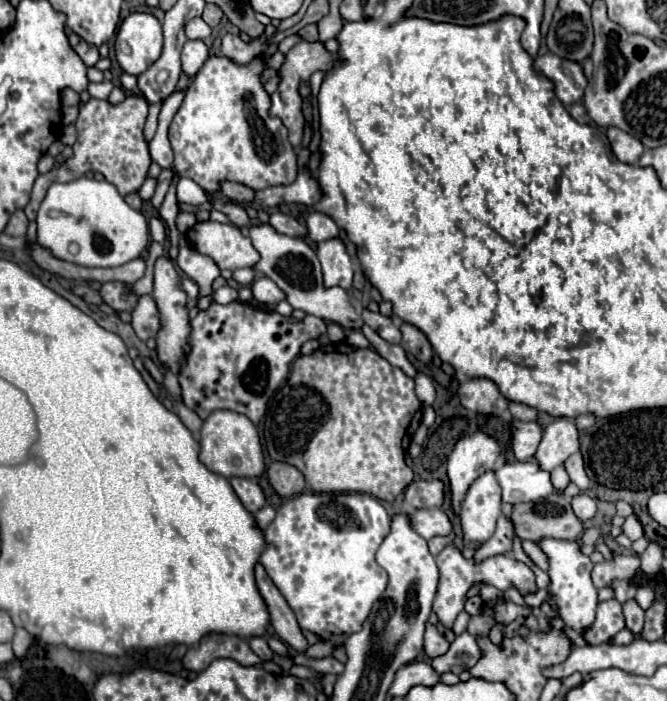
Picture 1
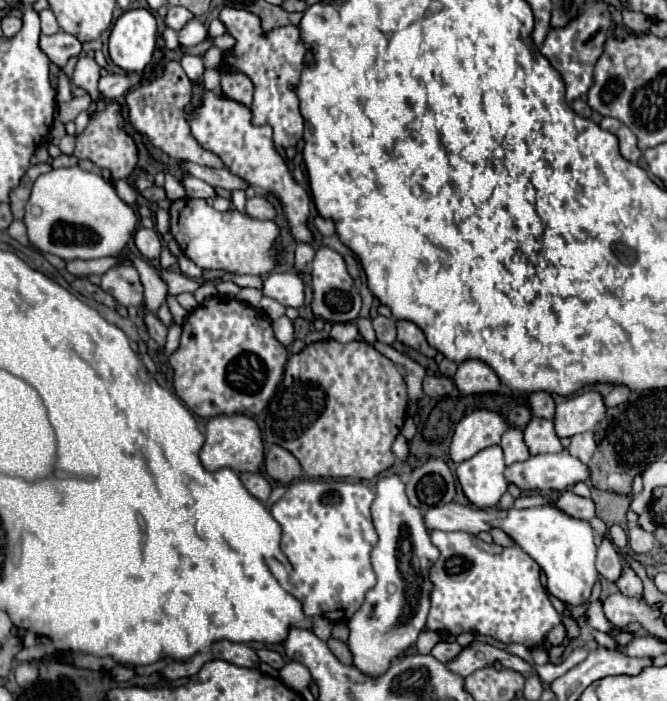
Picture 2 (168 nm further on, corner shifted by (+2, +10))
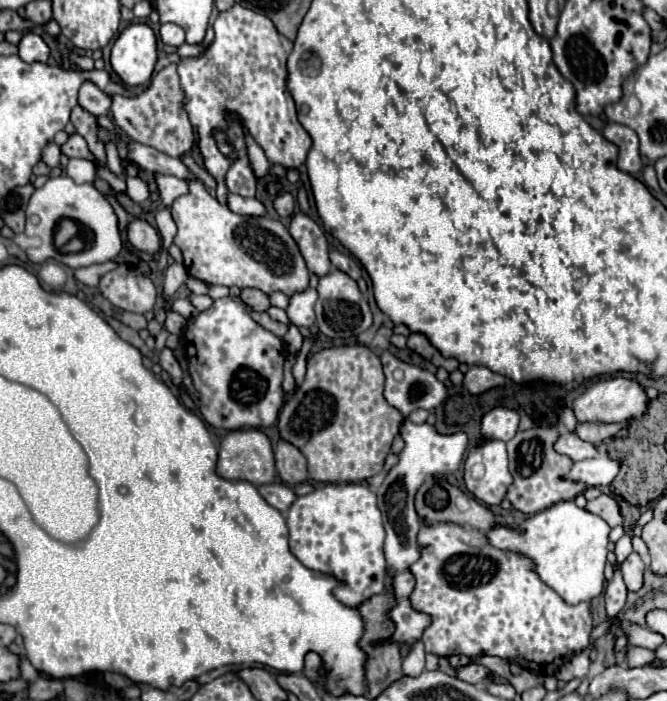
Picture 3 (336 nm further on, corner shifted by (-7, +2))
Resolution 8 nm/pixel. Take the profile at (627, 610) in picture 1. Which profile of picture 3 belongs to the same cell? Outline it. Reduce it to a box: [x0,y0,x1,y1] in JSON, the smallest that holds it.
[622,552,644,590]

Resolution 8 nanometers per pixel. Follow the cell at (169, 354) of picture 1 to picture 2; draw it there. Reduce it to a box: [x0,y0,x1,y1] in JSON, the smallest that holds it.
[133,228,161,260]

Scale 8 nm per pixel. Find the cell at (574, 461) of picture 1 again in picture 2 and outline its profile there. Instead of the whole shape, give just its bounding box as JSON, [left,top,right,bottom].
[569,432,595,464]

